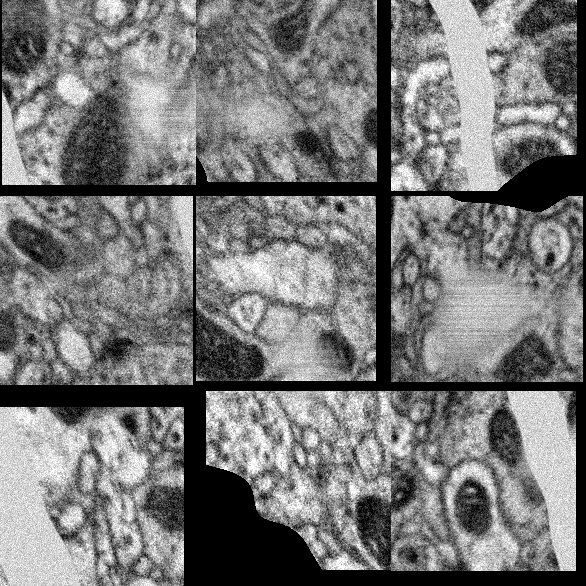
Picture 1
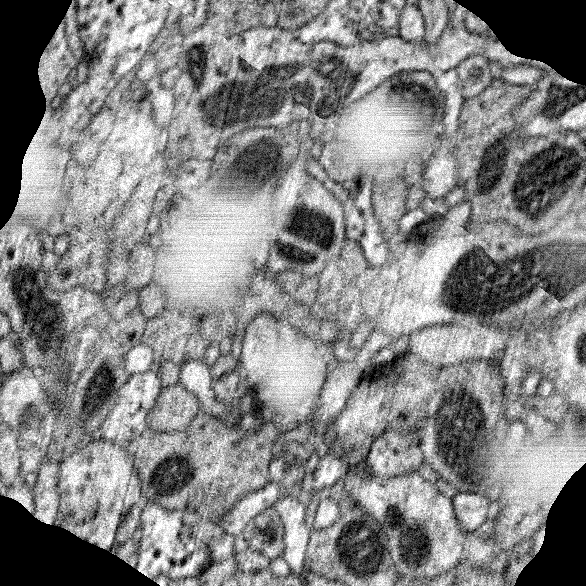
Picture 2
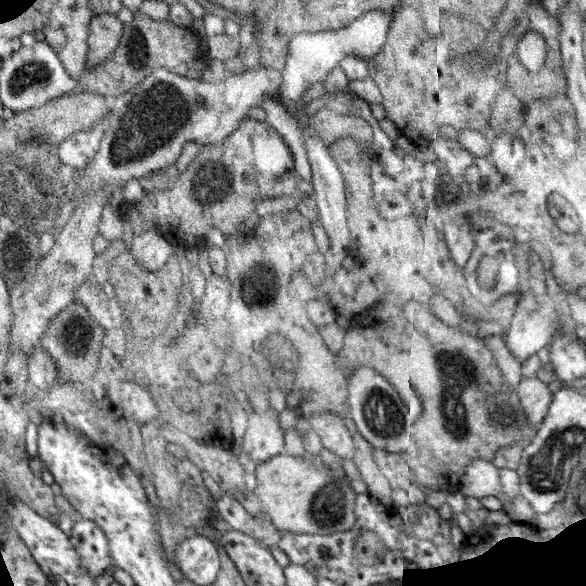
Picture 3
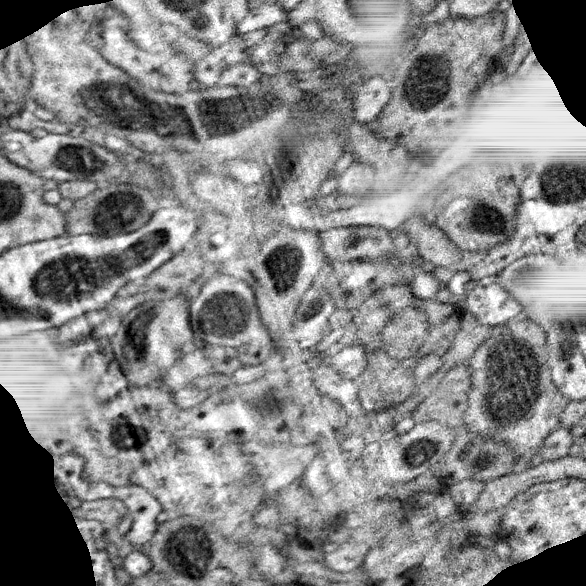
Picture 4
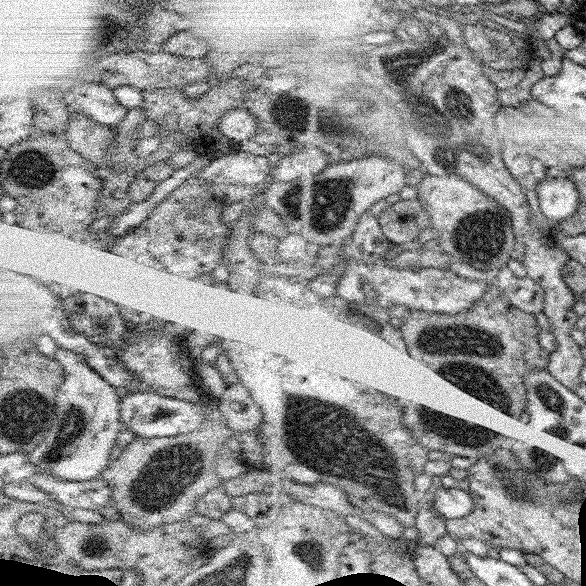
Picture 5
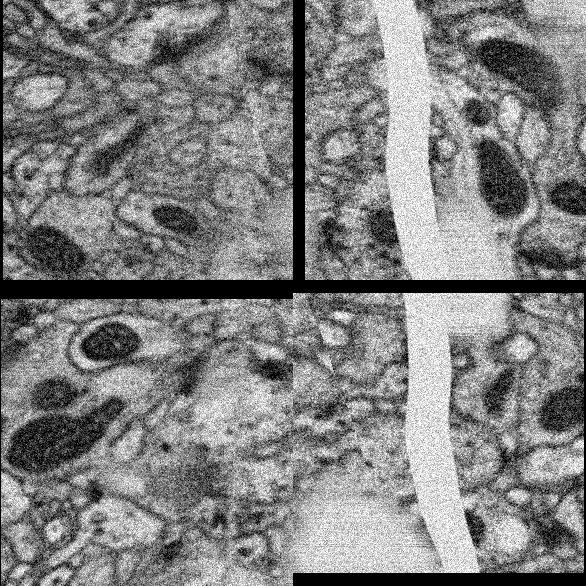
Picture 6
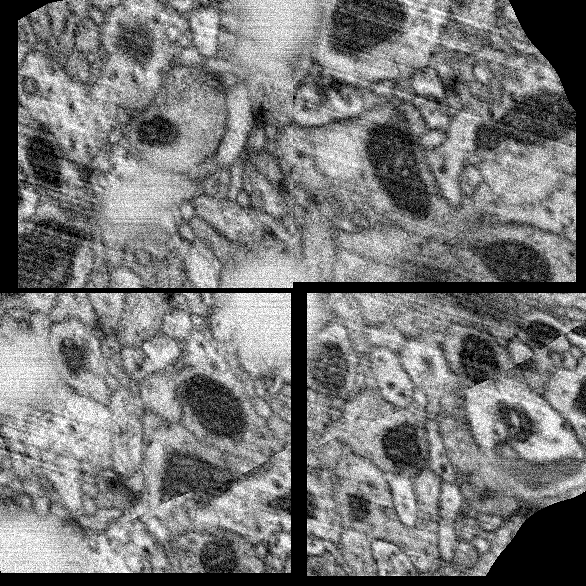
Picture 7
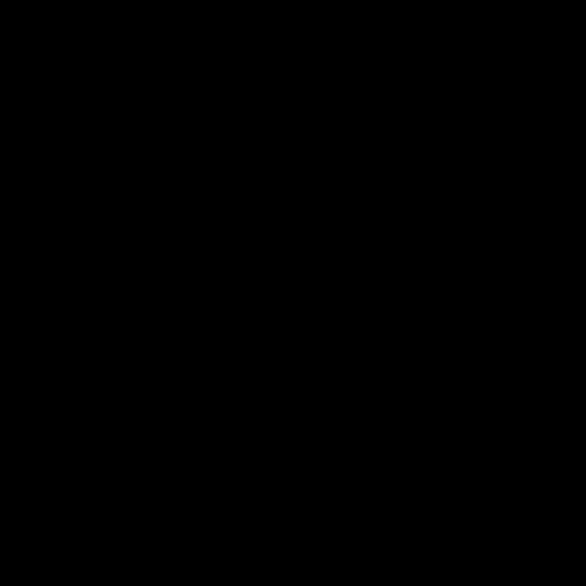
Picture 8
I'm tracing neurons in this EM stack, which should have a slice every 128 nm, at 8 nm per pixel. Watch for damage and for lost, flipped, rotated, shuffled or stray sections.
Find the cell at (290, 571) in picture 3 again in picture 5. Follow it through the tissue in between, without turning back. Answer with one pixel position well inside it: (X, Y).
(557, 197)

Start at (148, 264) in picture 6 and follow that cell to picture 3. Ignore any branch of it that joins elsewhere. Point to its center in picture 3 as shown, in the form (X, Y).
(330, 428)

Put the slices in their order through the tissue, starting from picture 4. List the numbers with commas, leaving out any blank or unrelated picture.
4, 7, 2, 5, 1, 6, 3

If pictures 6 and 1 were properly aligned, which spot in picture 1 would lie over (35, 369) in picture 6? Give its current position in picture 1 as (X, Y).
(473, 421)

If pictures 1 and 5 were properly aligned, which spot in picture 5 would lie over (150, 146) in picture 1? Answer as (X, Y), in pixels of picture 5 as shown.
(314, 488)

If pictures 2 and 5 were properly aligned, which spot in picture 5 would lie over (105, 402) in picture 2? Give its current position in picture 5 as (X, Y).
(85, 87)

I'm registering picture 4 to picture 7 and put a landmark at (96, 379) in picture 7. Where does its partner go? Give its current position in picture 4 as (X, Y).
(383, 455)

